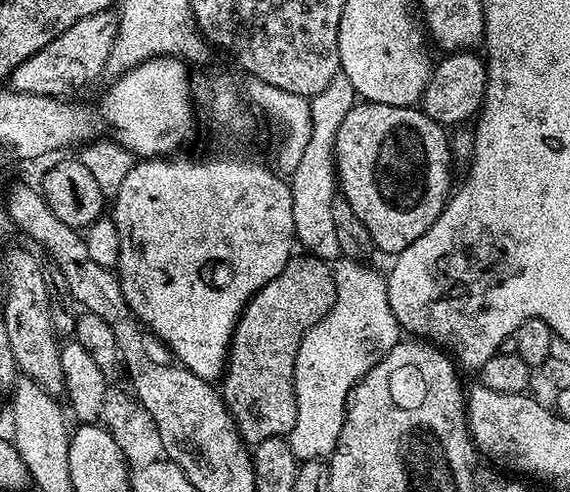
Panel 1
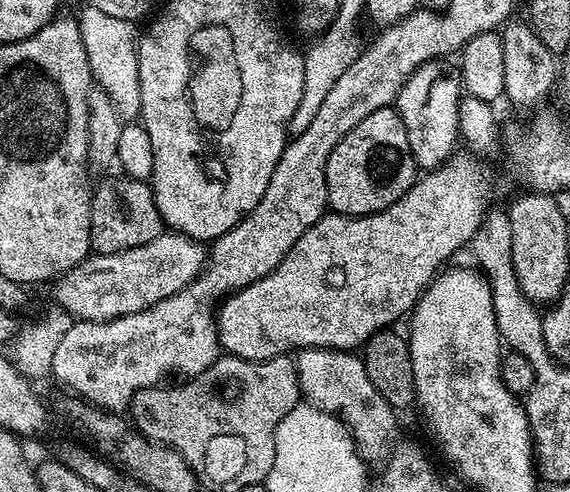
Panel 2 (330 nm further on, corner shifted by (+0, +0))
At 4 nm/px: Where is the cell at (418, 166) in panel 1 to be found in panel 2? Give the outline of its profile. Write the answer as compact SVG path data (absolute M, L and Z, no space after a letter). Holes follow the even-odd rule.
M392 106L374 110L334 146L326 162L328 208L345 216L369 216L398 202L417 179L418 165L399 112Z

